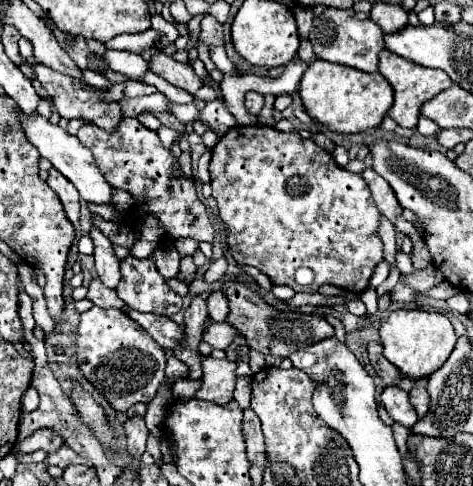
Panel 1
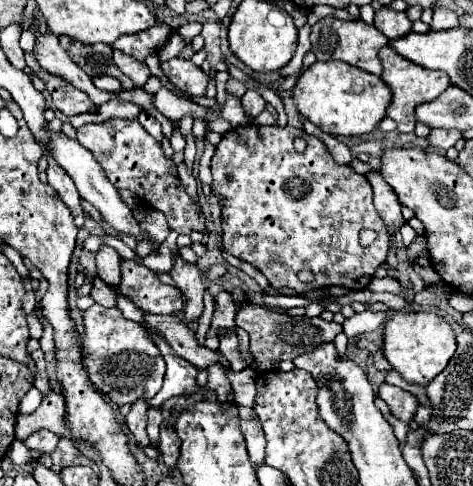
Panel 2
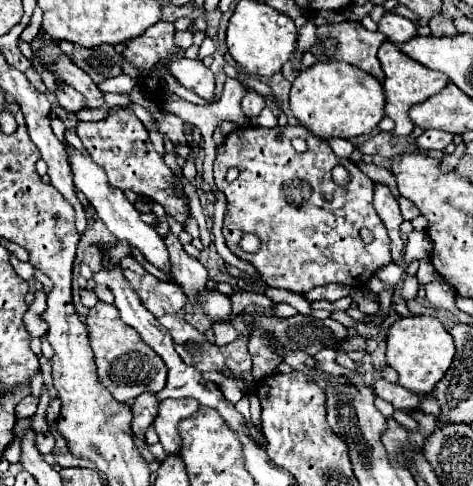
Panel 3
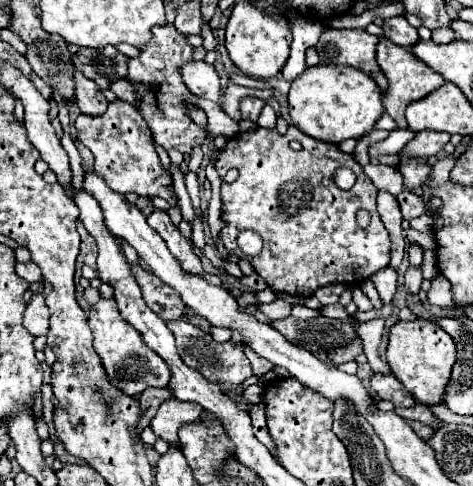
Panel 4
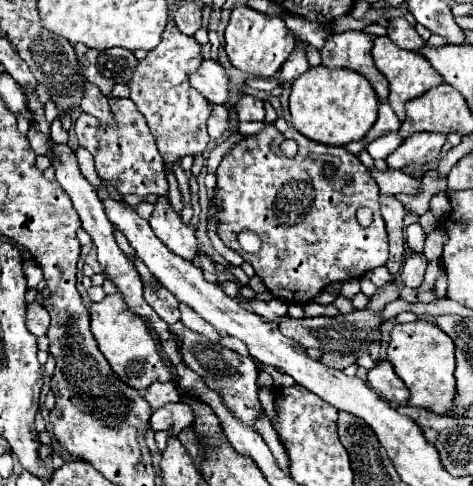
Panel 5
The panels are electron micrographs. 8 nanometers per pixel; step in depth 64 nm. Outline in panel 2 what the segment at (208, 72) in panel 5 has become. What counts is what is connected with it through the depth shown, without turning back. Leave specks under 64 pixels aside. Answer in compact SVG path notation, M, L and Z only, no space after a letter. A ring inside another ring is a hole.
M172 58L172 60L166 60L166 62L160 62L160 68L164 70L164 74L168 76L168 80L188 92L188 94L194 94L194 96L202 96L204 90L206 90L206 76L200 68L196 68L190 60L180 60L180 58Z

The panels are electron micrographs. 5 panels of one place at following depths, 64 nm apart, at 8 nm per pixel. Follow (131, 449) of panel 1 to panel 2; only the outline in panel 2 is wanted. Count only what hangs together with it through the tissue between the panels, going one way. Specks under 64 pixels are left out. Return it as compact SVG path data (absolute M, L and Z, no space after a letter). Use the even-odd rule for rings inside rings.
M138 400L136 404L132 404L132 410L126 416L126 426L136 438L136 446L140 448L146 448L150 444L150 438L146 434L146 412L148 412L148 402Z

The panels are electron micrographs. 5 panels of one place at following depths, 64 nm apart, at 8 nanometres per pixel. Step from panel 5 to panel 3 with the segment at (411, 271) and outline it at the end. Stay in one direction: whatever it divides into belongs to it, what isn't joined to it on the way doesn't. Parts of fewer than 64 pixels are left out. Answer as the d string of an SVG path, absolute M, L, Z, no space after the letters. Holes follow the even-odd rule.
M406 276L404 278L404 284L402 284L402 296L404 300L414 300L416 298L416 292L418 292L418 282L414 276Z

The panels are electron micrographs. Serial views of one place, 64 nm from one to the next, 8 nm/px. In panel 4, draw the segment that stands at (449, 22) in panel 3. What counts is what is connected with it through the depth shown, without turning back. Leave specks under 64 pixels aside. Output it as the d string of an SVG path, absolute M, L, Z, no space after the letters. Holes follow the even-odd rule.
M436 28L436 30L432 30L432 40L434 40L436 44L452 42L454 38L456 38L456 34L454 34L452 28Z

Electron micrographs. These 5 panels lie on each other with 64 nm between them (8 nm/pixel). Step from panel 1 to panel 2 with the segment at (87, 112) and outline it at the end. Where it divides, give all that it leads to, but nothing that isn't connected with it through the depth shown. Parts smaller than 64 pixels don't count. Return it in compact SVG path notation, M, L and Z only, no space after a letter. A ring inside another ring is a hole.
M32 52L26 54L26 62L28 62L28 68L44 82L46 90L52 96L54 108L58 108L64 116L76 116L76 114L82 114L82 112L96 112L98 110L96 104L92 104L92 100L88 98L86 92L74 88L66 80L60 80L60 76L52 76L44 68L40 68L40 64L32 56Z

